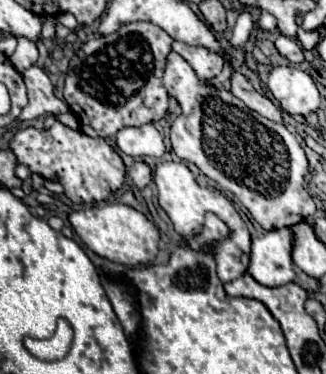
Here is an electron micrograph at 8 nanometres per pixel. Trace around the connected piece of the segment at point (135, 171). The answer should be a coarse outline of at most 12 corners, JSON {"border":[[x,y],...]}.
{"border":[[136,161],[128,175],[138,189],[150,183],[152,169],[144,161]]}

